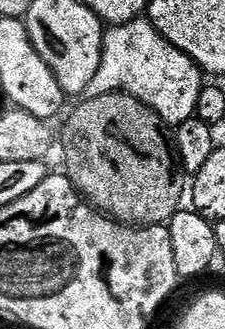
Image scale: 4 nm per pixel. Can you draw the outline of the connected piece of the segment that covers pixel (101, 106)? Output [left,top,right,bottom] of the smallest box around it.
[60,91,188,225]

